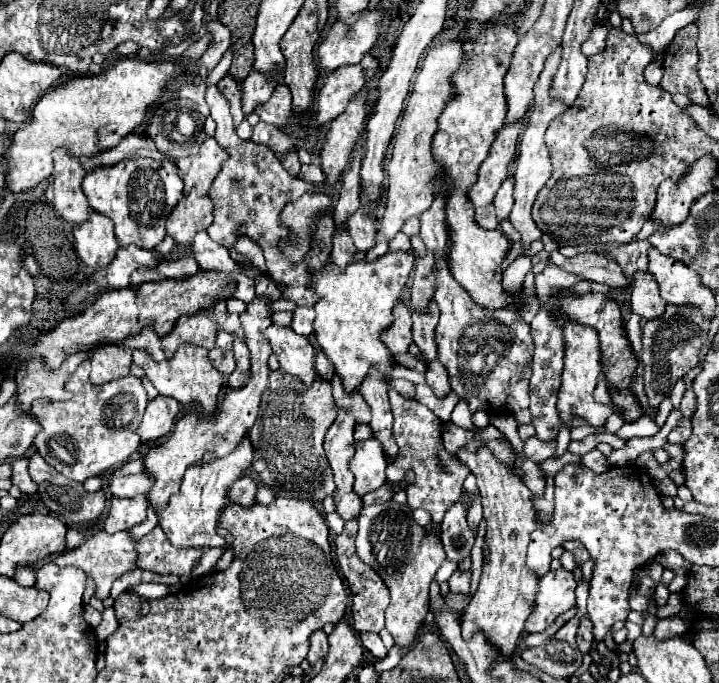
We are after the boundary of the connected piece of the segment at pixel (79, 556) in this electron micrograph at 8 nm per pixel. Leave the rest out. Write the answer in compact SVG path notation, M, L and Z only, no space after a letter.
M99 531L97 535L93 535L91 539L87 539L81 547L73 549L73 551L65 551L61 555L55 557L55 563L59 567L67 567L67 565L75 565L79 569L83 569L87 573L87 577L91 577L97 583L97 597L99 599L107 599L111 593L111 585L117 577L121 577L123 573L137 569L137 549L135 549L135 539L131 539L131 535L127 531L119 531L115 535L109 535L105 531Z

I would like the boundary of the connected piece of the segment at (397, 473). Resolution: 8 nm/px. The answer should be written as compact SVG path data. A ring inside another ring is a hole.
M389 387L389 399L391 399L391 411L395 417L395 439L399 445L399 455L391 465L387 465L387 479L395 483L403 481L405 473L411 469L417 475L417 479L413 485L407 487L409 507L425 509L431 513L433 523L441 523L447 509L459 501L463 481L469 475L469 469L467 465L451 459L451 455L445 453L443 441L441 441L443 423L431 409L427 409L425 405L417 401L401 397L393 387ZM439 457L443 457L443 467Z

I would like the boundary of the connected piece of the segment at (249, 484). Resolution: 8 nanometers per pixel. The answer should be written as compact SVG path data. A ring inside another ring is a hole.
M245 475L239 481L231 483L231 489L227 493L231 493L231 503L249 507L255 503L255 491L257 491L255 481L249 475Z

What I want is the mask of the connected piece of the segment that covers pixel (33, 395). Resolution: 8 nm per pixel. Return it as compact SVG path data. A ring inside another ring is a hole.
M75 353L63 361L63 365L55 371L45 369L41 361L31 361L27 369L21 369L15 375L17 381L17 409L29 411L35 399L45 401L67 401L73 395L65 391L65 383L71 373L79 367L81 361L87 359L87 353Z

